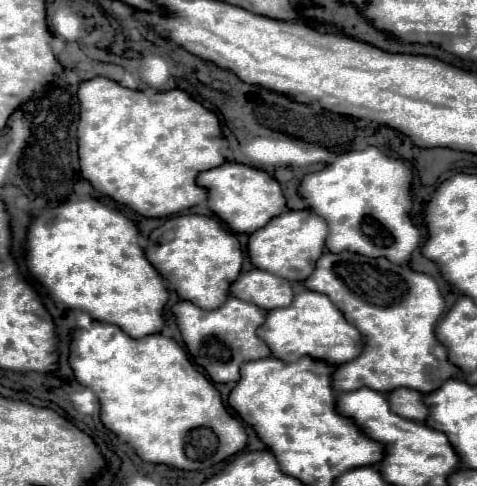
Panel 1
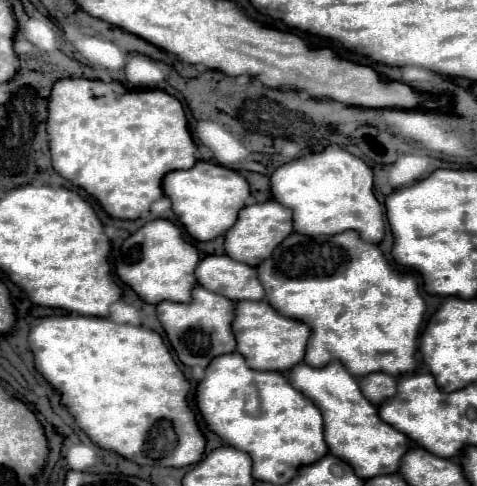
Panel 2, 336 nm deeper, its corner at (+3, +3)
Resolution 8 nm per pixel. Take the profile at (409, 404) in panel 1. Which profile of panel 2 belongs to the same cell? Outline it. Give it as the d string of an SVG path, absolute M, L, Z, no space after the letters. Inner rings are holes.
M370 373L362 379L358 379L358 385L360 385L362 395L366 395L366 399L372 405L378 405L384 399L390 399L390 395L394 395L396 379L386 373Z

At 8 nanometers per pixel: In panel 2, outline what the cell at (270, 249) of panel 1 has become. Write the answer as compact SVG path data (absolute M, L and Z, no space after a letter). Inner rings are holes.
M264 201L264 203L252 203L240 209L236 223L226 231L224 239L224 251L232 259L238 259L250 267L256 267L262 263L262 259L270 257L270 251L286 239L286 235L292 233L292 215L288 207L282 207L278 201Z

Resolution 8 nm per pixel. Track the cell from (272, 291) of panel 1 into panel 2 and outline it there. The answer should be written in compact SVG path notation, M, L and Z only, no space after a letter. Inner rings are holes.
M206 255L196 271L196 281L208 291L214 291L218 295L224 295L230 301L262 301L264 291L258 283L256 269L234 261L226 255Z

